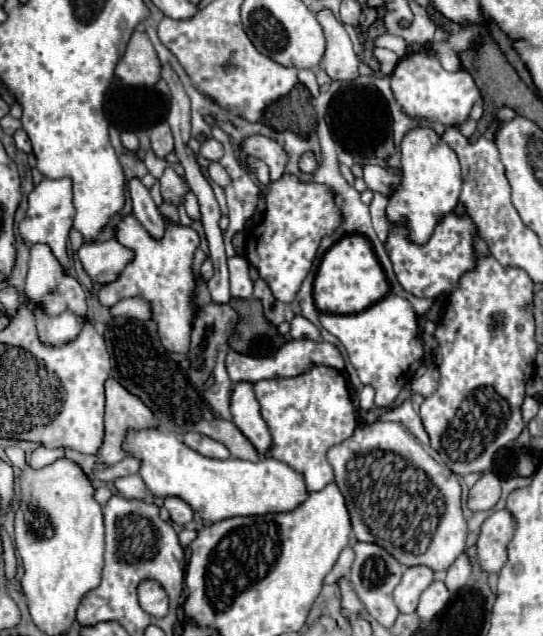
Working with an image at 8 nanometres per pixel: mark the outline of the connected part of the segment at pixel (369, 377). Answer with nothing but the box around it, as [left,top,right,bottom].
[321,296,423,408]

